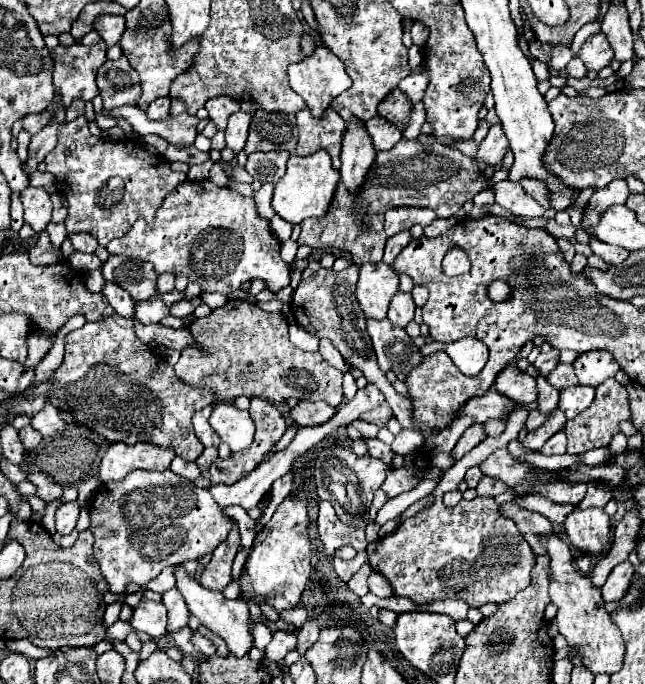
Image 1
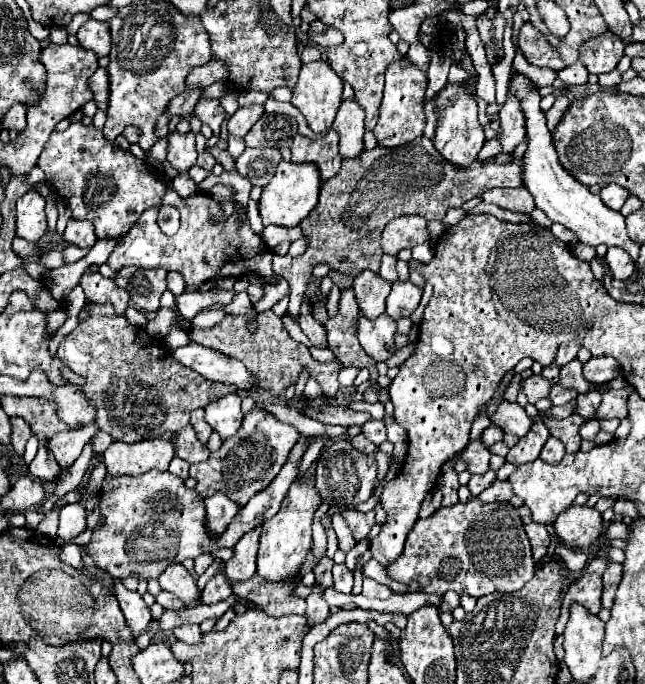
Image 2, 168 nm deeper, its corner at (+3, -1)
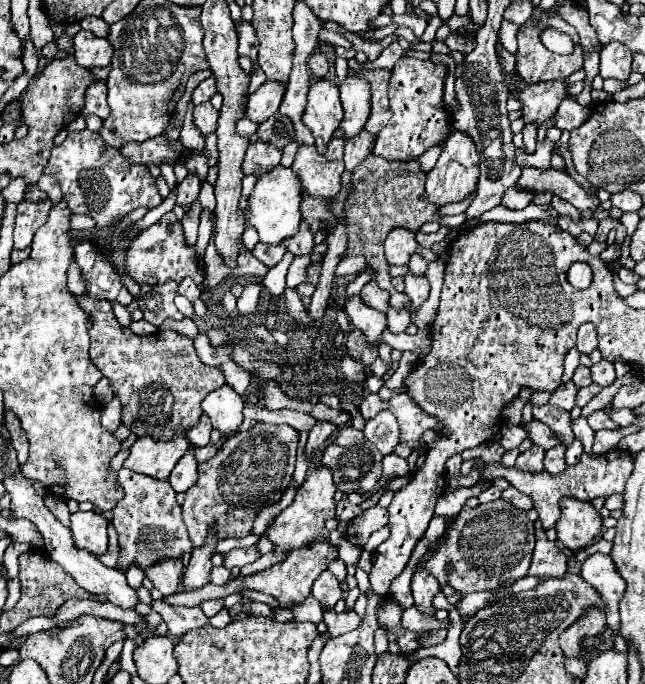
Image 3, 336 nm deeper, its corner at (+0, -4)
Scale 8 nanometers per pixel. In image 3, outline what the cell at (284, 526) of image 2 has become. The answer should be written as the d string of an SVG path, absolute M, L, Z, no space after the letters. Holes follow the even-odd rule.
M320 464L316 466L304 480L304 484L298 488L296 492L296 498L294 502L282 510L272 526L266 530L266 536L268 540L274 542L278 554L288 554L290 550L294 548L300 548L300 546L306 546L310 542L314 542L320 534L320 530L324 528L324 522L328 518L334 518L334 512L336 512L336 500L334 500L334 494L336 494L336 484L332 480L332 470L328 470L328 466Z

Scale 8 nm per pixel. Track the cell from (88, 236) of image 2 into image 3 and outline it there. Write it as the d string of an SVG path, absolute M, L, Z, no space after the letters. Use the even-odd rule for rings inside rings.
M74 214L70 226L72 226L72 230L78 230L78 232L90 232L90 230L94 230L96 224L94 224L94 220L90 216L78 216L78 214Z

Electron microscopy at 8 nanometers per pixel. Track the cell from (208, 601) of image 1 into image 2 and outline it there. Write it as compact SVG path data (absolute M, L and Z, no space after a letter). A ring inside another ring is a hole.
M169 565L159 577L159 583L163 591L171 591L175 597L179 597L185 603L185 607L199 599L197 581L183 565Z

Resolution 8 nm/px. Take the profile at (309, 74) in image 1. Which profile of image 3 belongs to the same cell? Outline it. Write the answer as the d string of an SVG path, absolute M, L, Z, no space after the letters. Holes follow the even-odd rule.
M316 80L308 92L308 106L302 122L314 134L316 150L320 150L320 154L328 148L328 142L340 126L342 116L344 110L338 98L338 86L330 80Z

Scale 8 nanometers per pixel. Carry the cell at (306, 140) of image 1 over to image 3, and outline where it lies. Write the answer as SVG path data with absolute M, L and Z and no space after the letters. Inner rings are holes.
M334 138L328 144L328 152L322 156L314 146L300 146L294 166L302 186L310 196L334 198L340 190L340 174L344 170L342 162L344 140Z

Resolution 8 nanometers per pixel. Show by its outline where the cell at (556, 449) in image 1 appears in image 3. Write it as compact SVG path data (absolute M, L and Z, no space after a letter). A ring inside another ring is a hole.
M554 446L552 450L546 452L546 456L544 456L544 470L548 474L560 474L560 472L566 470L564 446Z

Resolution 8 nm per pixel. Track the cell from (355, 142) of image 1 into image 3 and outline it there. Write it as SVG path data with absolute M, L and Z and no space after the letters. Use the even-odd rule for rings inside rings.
M348 70L346 80L340 84L340 100L344 106L344 120L342 120L340 128L344 130L344 138L352 138L360 130L364 130L364 124L370 116L370 86L368 86L368 82L364 82L362 78L356 78L354 70Z

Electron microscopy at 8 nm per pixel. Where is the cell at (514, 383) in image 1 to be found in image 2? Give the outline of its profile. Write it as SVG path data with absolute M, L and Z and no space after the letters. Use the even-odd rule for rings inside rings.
M531 375L527 379L521 381L521 391L527 395L529 403L537 403L539 399L547 397L549 395L549 387L551 383L539 375Z

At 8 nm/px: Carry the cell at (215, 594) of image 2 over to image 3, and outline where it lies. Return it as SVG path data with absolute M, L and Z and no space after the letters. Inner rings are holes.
M220 598L220 600L206 600L206 602L200 604L200 608L202 608L202 612L210 618L210 616L218 614L218 612L224 608L224 600L222 600L222 598Z

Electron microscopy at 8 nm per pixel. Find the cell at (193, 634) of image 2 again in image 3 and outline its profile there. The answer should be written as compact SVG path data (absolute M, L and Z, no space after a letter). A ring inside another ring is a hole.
M164 598L162 600L152 600L150 606L168 624L170 636L184 636L186 632L202 628L202 626L208 624L208 618L204 616L204 612L198 606L194 606L194 608L170 606L168 602L164 602Z

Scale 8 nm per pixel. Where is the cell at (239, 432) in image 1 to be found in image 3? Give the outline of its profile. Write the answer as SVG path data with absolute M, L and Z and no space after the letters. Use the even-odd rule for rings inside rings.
M226 384L222 388L210 392L202 400L202 410L210 416L212 426L216 430L220 430L222 434L234 434L244 420L244 416L242 416L244 400L240 398L240 394L236 394Z

